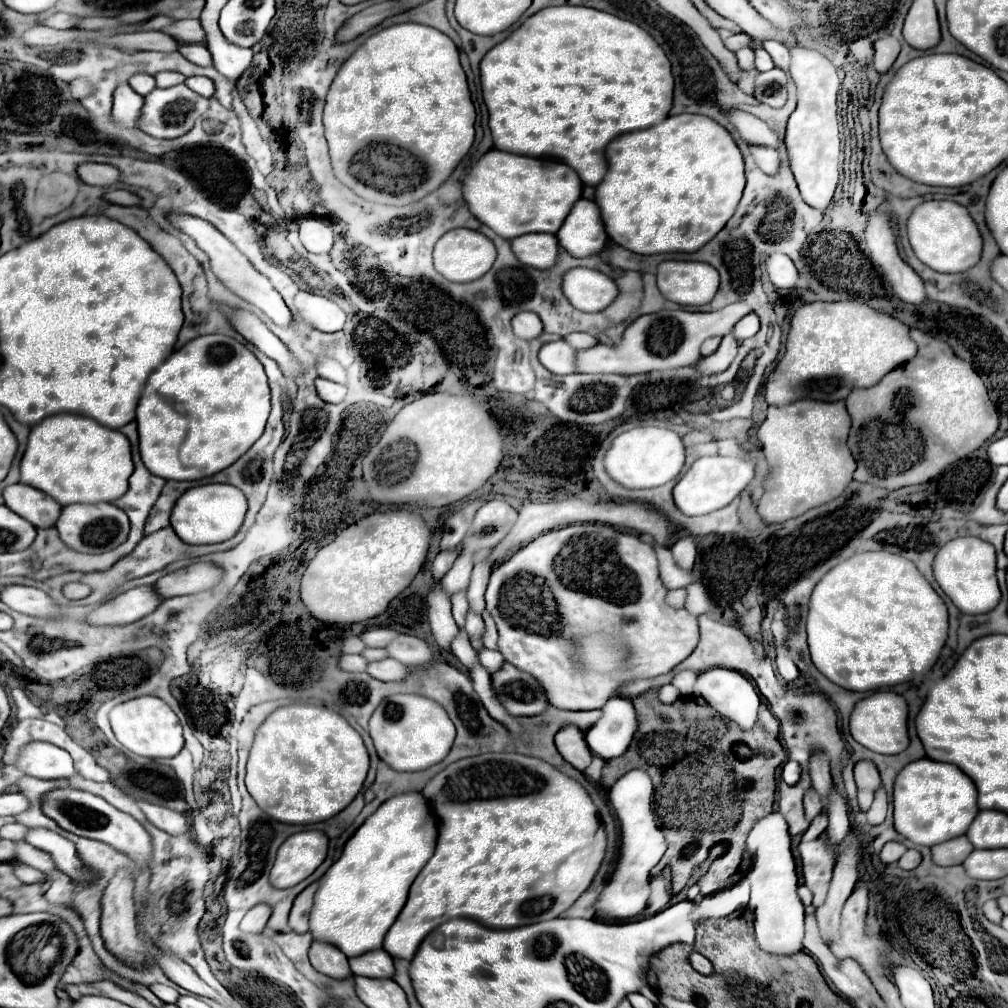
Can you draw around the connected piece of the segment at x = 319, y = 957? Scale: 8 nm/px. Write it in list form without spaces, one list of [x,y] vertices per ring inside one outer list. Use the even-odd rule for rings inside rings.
[[[312,943],[310,947],[310,963],[316,971],[322,975],[328,975],[332,979],[346,979],[352,975],[348,967],[348,957],[328,943]]]

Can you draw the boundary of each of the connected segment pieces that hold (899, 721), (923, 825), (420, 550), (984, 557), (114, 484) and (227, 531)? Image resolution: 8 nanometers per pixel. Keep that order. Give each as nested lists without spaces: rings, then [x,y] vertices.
[[[876,691],[870,697],[856,703],[850,715],[850,735],[870,751],[882,755],[896,755],[908,747],[908,705],[902,695],[894,691]]]
[[[918,759],[908,763],[894,783],[894,829],[916,845],[938,845],[948,839],[964,835],[972,819],[978,813],[978,791],[952,763],[940,763],[932,759]]]
[[[390,509],[386,513],[372,513],[358,523],[346,527],[332,543],[322,547],[316,557],[310,561],[308,569],[300,581],[300,599],[306,605],[308,613],[320,623],[352,625],[366,619],[372,619],[384,613],[394,597],[398,597],[420,571],[426,559],[430,543],[430,529],[424,519],[412,509]]]
[[[956,537],[948,541],[932,563],[934,579],[942,591],[952,599],[952,603],[970,615],[980,615],[992,611],[1000,601],[1000,589],[996,581],[996,553],[994,547],[978,537]]]
[[[60,413],[42,419],[38,425],[32,427],[28,437],[28,447],[20,463],[20,481],[32,487],[38,487],[52,495],[60,505],[70,503],[100,503],[100,501],[114,501],[128,489],[128,477],[132,475],[132,455],[130,455],[130,441],[116,429],[102,427],[94,419],[74,415],[74,413]]]
[[[210,483],[188,489],[172,509],[170,525],[184,543],[202,545],[202,543],[220,543],[234,537],[244,521],[246,513],[246,499],[242,491],[226,483]]]

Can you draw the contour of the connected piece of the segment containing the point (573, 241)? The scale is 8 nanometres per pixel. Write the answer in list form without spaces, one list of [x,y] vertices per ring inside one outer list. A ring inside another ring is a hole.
[[[578,199],[556,237],[558,243],[574,257],[590,257],[600,253],[608,241],[608,235],[600,219],[598,205],[588,199]]]

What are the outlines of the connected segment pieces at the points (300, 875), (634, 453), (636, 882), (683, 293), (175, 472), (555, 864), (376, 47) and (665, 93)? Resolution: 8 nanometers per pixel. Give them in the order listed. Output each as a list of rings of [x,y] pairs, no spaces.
[[[300,831],[290,835],[276,853],[270,871],[270,883],[276,889],[288,889],[312,875],[326,859],[328,837],[322,831]]]
[[[636,427],[624,431],[612,441],[604,457],[606,473],[626,489],[648,489],[664,485],[678,477],[682,465],[684,465],[682,439],[678,437],[678,433],[664,427]]]
[[[632,769],[626,775],[622,775],[614,787],[610,789],[610,803],[616,809],[616,817],[620,821],[622,831],[622,845],[620,845],[620,859],[616,863],[616,869],[598,895],[598,913],[610,915],[615,919],[627,919],[640,914],[647,904],[650,896],[650,869],[662,859],[666,851],[666,839],[660,827],[656,825],[652,811],[650,811],[650,799],[654,793],[652,779],[646,771]]]
[[[662,261],[658,265],[660,293],[678,305],[706,305],[718,291],[718,271],[698,261]]]
[[[196,337],[174,351],[146,381],[136,409],[142,461],[148,471],[164,479],[210,477],[230,467],[256,443],[268,415],[270,387],[254,353],[232,337]]]
[[[482,753],[476,757],[468,757],[468,759],[460,759],[452,765],[448,765],[444,771],[440,771],[436,777],[432,777],[428,781],[428,785],[422,789],[424,799],[430,801],[434,813],[440,817],[440,833],[438,833],[438,843],[436,843],[436,851],[430,857],[430,861],[424,865],[424,869],[418,873],[416,881],[414,881],[414,889],[410,889],[406,907],[400,911],[396,923],[390,927],[390,931],[386,933],[384,939],[384,949],[392,955],[392,957],[402,957],[402,959],[412,959],[412,955],[416,953],[418,945],[422,943],[422,939],[436,929],[440,923],[454,919],[454,917],[470,917],[486,927],[494,927],[494,929],[510,929],[510,927],[520,927],[520,925],[532,925],[532,923],[540,923],[540,921],[548,921],[558,917],[562,911],[566,911],[592,883],[602,859],[604,859],[604,849],[606,849],[606,833],[604,827],[600,823],[598,817],[598,809],[592,803],[590,795],[586,793],[586,789],[574,781],[572,777],[560,773],[556,767],[552,767],[550,763],[536,759],[536,757],[526,757],[526,755],[518,755],[518,753]]]
[[[398,23],[370,35],[338,69],[326,97],[324,137],[328,141],[334,175],[354,193],[368,201],[378,201],[378,197],[380,201],[384,199],[374,189],[366,189],[364,183],[356,181],[356,177],[350,175],[348,169],[352,155],[356,155],[362,147],[366,147],[372,141],[390,141],[392,145],[406,147],[412,155],[416,155],[418,161],[426,167],[426,179],[414,191],[394,195],[396,205],[406,205],[426,197],[450,177],[454,165],[460,163],[460,159],[468,153],[468,149],[474,143],[474,121],[476,111],[470,101],[470,91],[458,59],[458,49],[452,43],[452,39],[428,25]]]
[[[572,5],[546,7],[546,11],[544,9],[538,11],[536,15],[528,17],[516,31],[512,31],[502,43],[494,45],[480,61],[480,85],[482,85],[484,103],[488,107],[488,115],[490,115],[488,125],[490,125],[496,149],[518,153],[518,155],[530,155],[530,157],[556,157],[562,163],[570,165],[578,173],[578,177],[584,181],[584,185],[592,185],[592,187],[600,183],[600,179],[606,175],[606,169],[608,169],[606,159],[604,159],[604,147],[616,135],[638,131],[638,129],[648,129],[656,123],[662,123],[668,117],[668,111],[672,107],[672,91],[674,91],[670,61],[660,49],[660,45],[642,27],[636,27],[636,23],[618,19],[604,11],[596,11],[590,7],[572,7]]]

